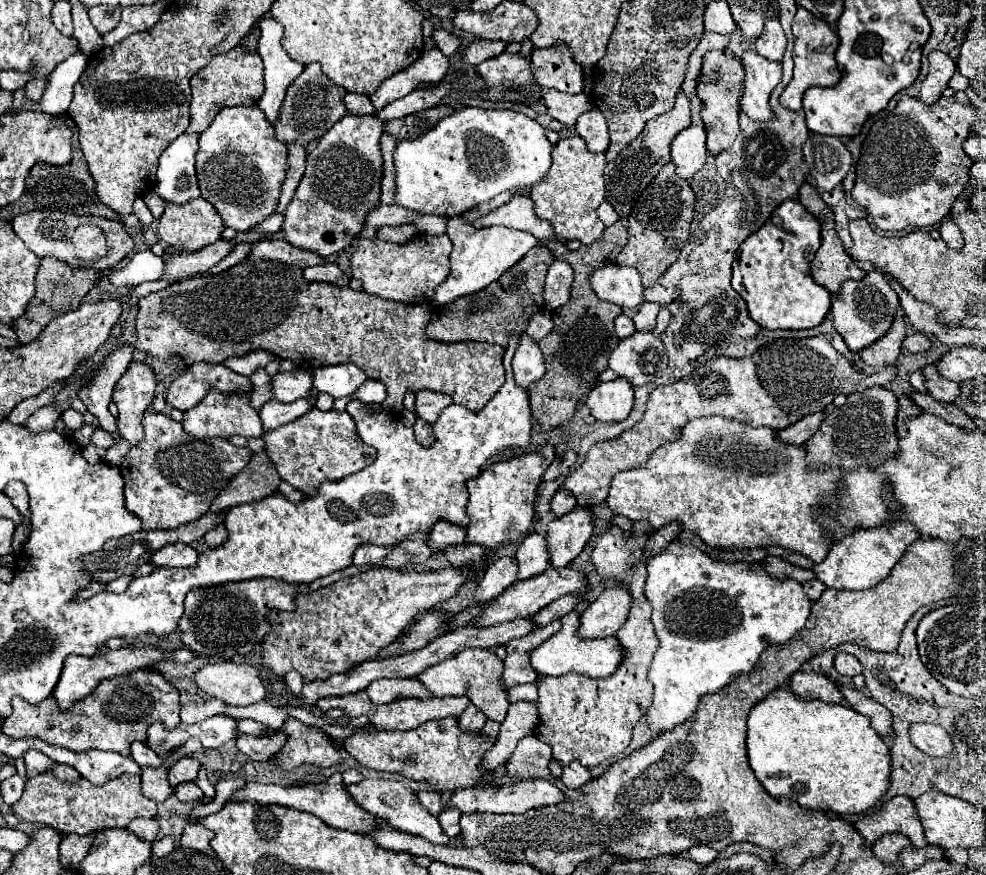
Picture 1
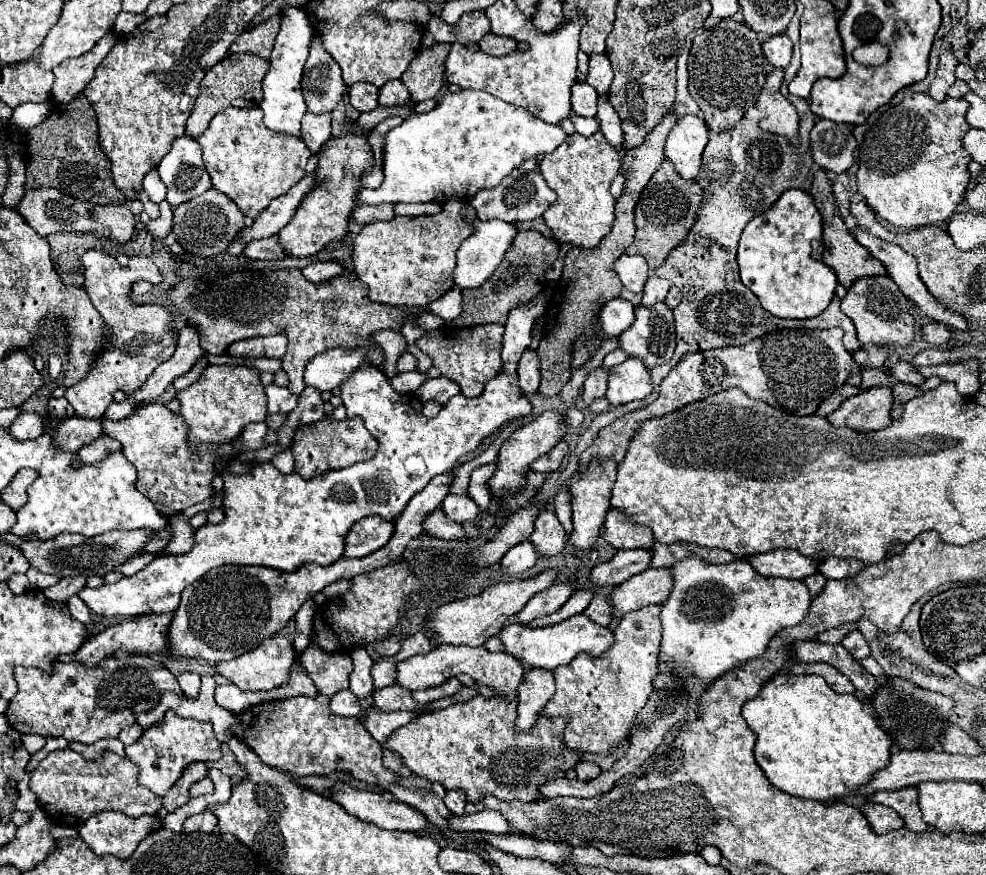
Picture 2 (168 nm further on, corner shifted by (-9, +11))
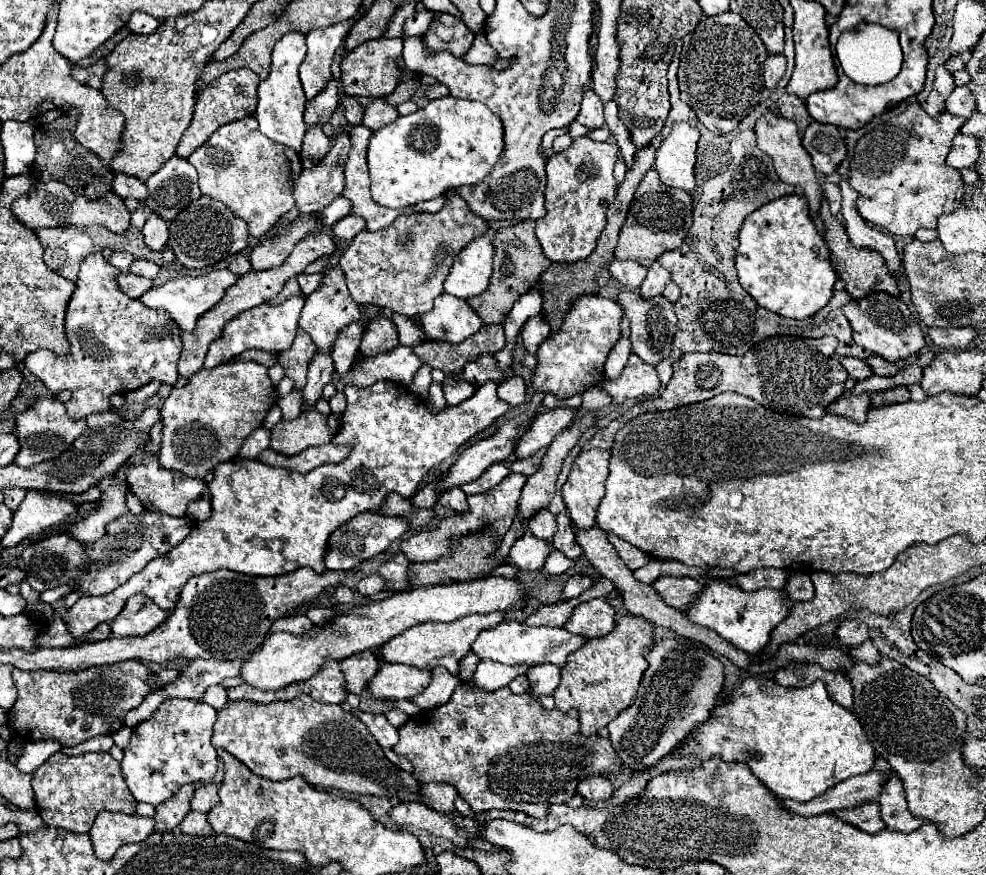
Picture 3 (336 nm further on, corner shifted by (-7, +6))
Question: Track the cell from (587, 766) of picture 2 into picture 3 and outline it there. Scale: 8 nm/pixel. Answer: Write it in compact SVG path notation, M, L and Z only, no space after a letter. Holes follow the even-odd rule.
M589 776L587 780L583 780L583 784L579 784L579 794L585 800L593 800L593 802L607 800L613 796L613 784L605 776L597 776L597 778Z

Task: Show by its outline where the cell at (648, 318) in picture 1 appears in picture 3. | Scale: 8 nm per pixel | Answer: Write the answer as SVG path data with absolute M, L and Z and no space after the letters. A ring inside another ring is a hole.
M653 262L653 264L649 266L647 278L643 280L643 284L641 284L641 288L639 288L639 294L641 294L641 296L647 296L647 298L653 298L653 296L661 294L661 290L663 290L665 284L667 284L667 280L671 280L669 270L661 268L659 262Z

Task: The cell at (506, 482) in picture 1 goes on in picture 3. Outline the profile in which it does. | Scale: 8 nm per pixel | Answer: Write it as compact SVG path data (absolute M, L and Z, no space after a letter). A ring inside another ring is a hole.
M553 408L539 414L531 428L521 436L515 448L515 458L533 456L537 450L547 448L553 442L553 438L573 422L575 414L577 408Z

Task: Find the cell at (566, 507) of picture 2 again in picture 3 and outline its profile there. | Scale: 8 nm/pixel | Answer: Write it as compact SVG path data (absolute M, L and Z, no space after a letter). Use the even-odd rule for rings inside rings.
M557 514L557 532L551 540L551 544L563 552L567 558L579 558L581 556L581 548L575 542L575 534L571 530L571 518L567 514Z

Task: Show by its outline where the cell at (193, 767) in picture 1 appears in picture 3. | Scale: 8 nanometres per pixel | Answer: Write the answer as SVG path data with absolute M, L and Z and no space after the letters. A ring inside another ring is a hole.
M187 784L183 788L179 788L177 794L173 794L167 802L159 804L155 810L155 828L153 832L171 832L173 828L177 828L183 818L189 814L189 802L193 798L193 784Z

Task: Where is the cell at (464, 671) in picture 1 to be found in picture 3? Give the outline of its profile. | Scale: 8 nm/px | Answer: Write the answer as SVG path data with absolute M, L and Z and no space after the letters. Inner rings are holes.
M383 664L367 682L367 692L373 700L403 700L413 698L431 682L431 670L421 672L403 664Z

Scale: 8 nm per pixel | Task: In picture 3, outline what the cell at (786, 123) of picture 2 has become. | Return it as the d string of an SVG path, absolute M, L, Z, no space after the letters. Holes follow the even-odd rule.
M767 112L765 116L761 116L757 120L757 126L755 126L755 132L757 132L757 146L769 154L773 158L773 166L775 166L775 172L777 176L787 182L787 184L793 184L793 186L801 186L803 192L805 192L805 198L809 202L809 210L813 216L817 216L819 212L819 206L821 206L821 198L823 198L823 188L821 188L821 180L811 164L811 156L807 154L807 150L801 146L801 136L797 132L797 126L795 122L787 120L787 118L781 118L779 114L775 112Z

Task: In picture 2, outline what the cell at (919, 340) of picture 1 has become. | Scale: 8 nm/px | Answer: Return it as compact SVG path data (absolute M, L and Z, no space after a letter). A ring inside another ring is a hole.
M929 323L921 329L921 339L925 339L929 345L943 347L951 339L951 329L943 323Z

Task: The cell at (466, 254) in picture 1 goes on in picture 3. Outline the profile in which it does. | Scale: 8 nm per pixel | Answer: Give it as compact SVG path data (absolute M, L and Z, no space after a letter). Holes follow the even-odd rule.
M489 228L489 232L483 234L483 238L475 238L469 246L465 246L459 252L449 276L445 278L447 294L467 300L487 290L493 270L493 234L495 230Z

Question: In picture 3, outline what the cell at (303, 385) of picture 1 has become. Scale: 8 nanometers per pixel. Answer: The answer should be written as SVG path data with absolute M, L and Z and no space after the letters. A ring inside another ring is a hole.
M395 346L389 352L365 358L365 362L361 362L357 368L351 368L347 376L341 376L341 382L365 388L379 380L391 380L409 386L421 366L423 362L409 346Z

